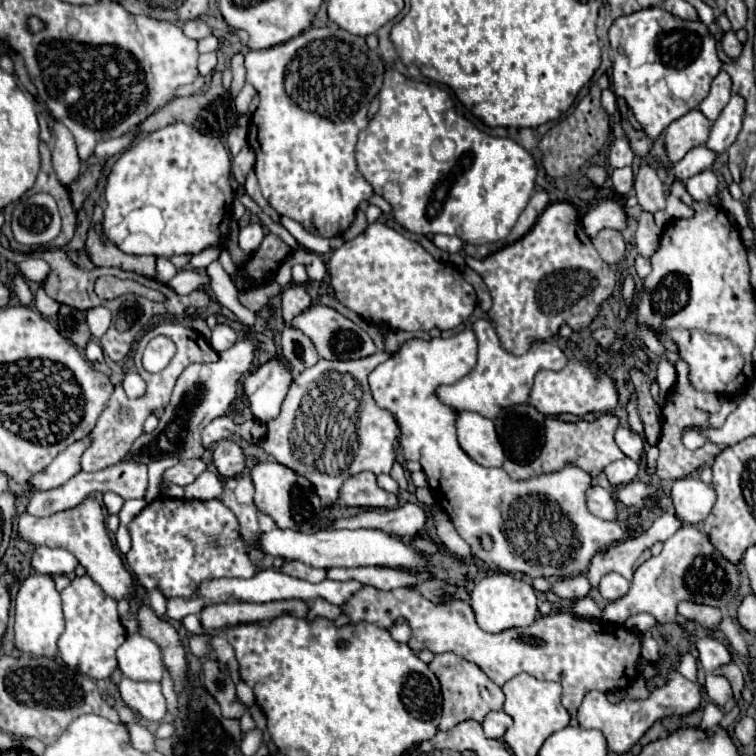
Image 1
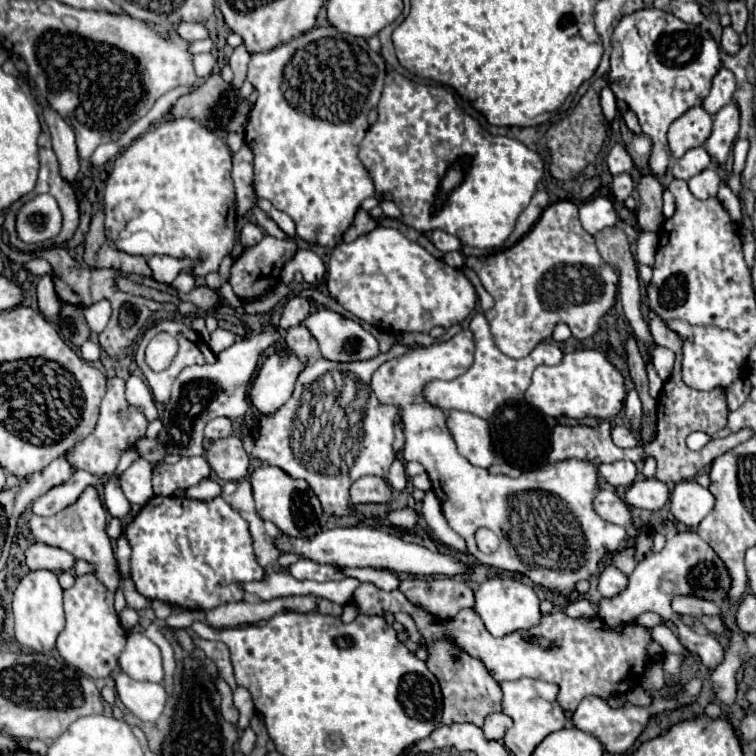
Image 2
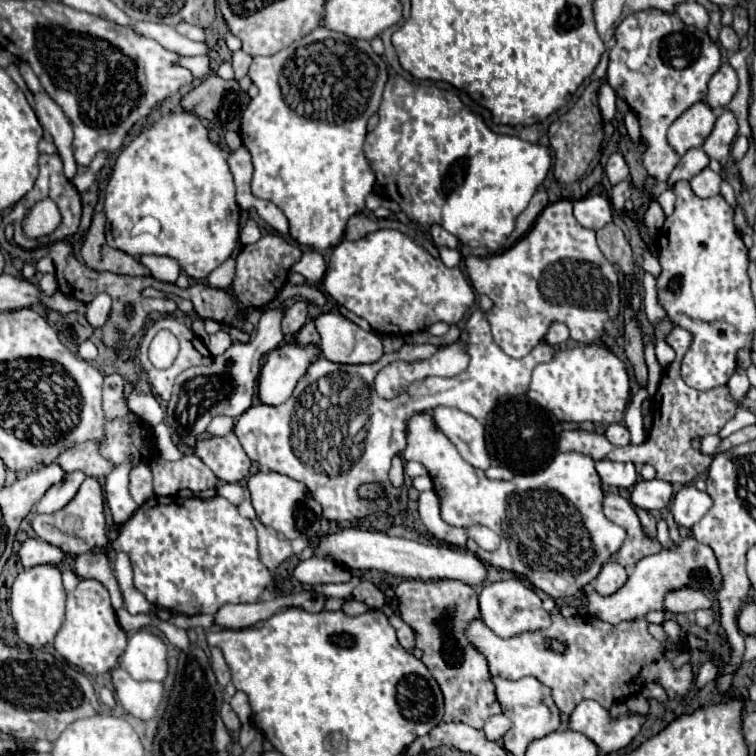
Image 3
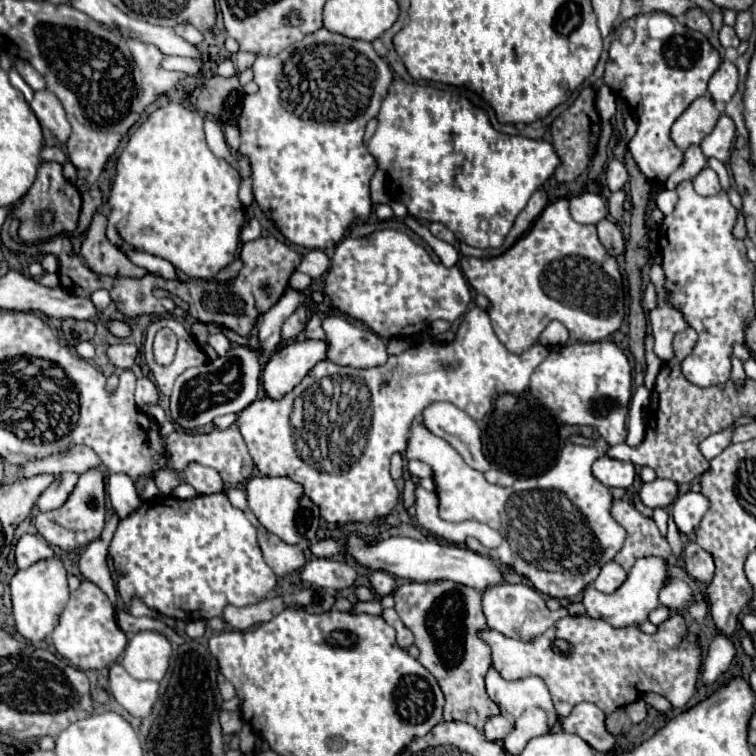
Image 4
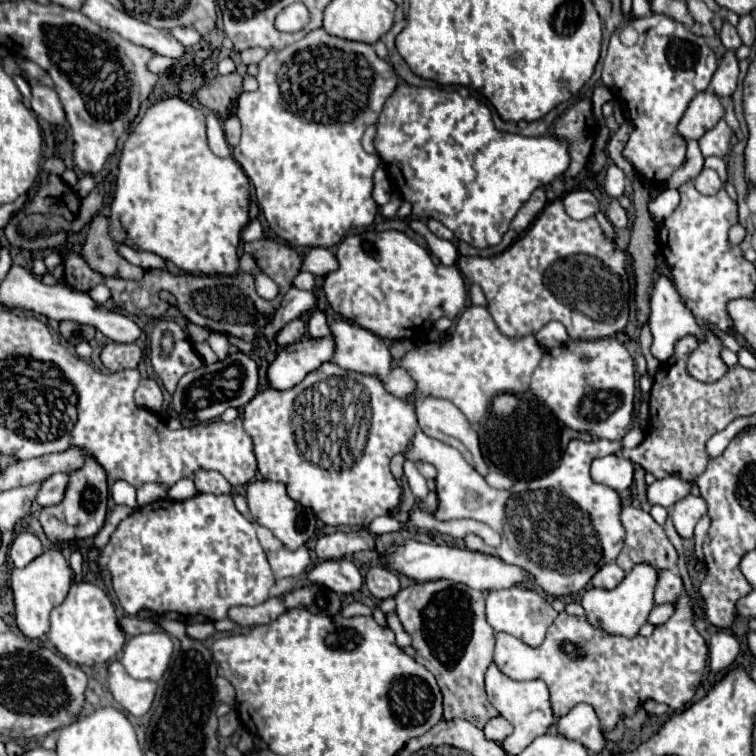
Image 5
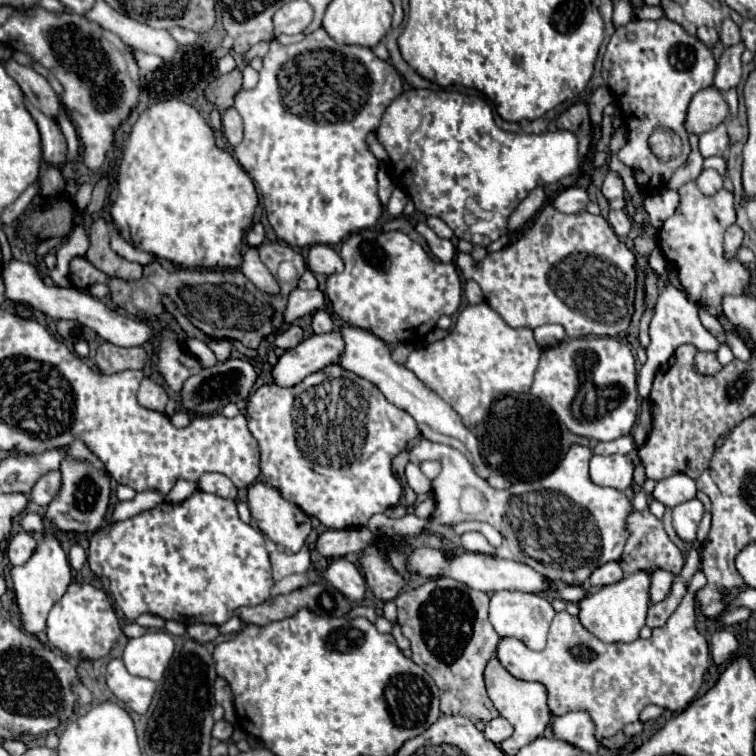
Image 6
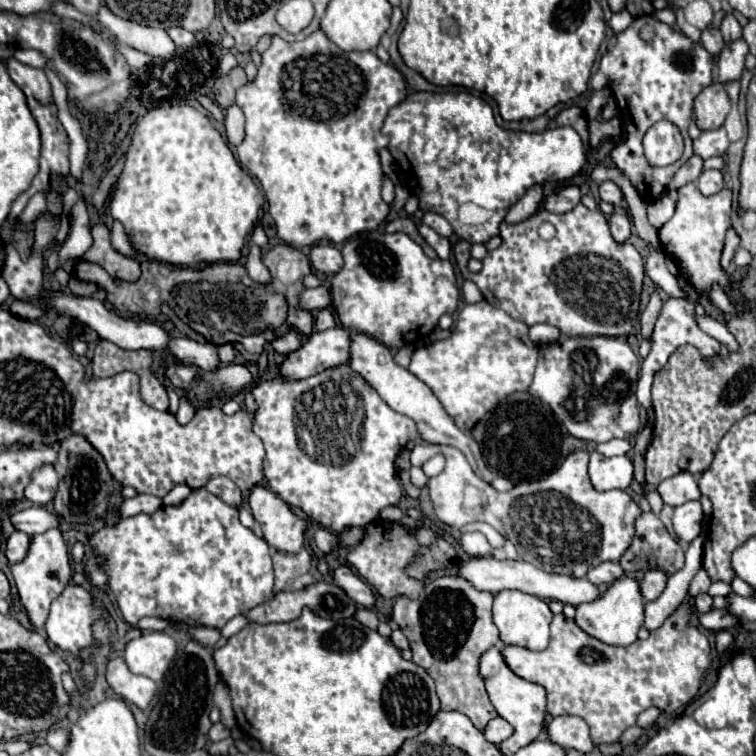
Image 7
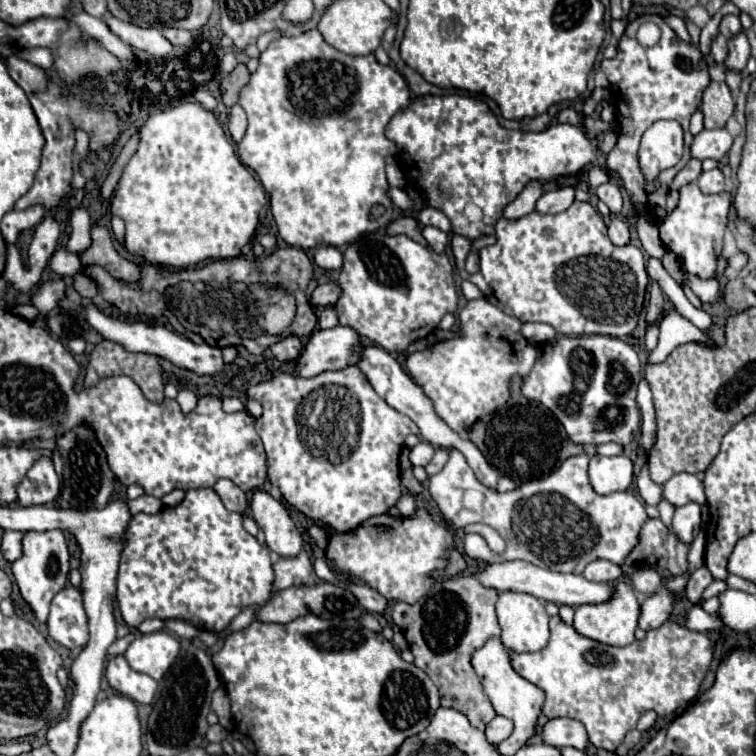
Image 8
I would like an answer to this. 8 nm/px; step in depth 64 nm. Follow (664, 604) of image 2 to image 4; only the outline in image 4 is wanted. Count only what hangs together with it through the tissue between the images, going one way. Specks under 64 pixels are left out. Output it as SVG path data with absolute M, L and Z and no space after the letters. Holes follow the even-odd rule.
M688 542L684 546L684 552L680 556L682 560L682 568L684 572L696 580L696 582L702 582L704 586L708 586L712 582L712 576L714 576L714 558L710 552L702 550L696 546L696 542ZM658 556L640 558L640 560L636 560L636 566L630 570L626 582L616 592L602 594L594 586L588 586L582 602L586 604L586 612L590 618L606 620L608 624L612 624L616 628L628 626L628 624L642 624L648 618L648 614L658 608L658 594L664 588L668 578L670 578L670 562L668 560L658 558Z

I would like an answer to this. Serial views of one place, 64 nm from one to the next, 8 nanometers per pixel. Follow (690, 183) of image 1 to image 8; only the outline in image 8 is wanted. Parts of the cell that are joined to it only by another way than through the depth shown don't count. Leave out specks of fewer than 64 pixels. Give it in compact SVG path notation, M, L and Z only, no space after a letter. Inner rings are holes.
M714 168L710 172L702 172L698 178L698 186L704 194L718 194L724 190L724 176L720 168Z

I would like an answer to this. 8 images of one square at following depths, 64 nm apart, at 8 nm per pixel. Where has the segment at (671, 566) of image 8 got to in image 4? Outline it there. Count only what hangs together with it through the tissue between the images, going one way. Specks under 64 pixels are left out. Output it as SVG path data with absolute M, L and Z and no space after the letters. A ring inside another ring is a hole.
M614 500L610 508L614 520L628 532L622 550L616 554L614 562L618 562L626 572L634 566L634 562L642 556L662 556L670 558L670 546L666 538L660 536L654 520L644 518L630 502Z

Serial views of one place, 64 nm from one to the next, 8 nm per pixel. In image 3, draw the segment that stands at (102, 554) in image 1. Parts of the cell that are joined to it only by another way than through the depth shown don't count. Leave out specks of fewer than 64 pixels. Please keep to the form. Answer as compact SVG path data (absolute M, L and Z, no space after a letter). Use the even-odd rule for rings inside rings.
M86 478L84 484L80 486L78 494L74 500L64 506L62 510L54 514L38 514L32 520L32 528L38 538L46 540L52 546L58 546L70 556L80 556L86 552L94 552L94 548L102 548L106 554L108 550L108 538L106 538L106 522L104 522L104 498L102 498L102 488L96 478Z

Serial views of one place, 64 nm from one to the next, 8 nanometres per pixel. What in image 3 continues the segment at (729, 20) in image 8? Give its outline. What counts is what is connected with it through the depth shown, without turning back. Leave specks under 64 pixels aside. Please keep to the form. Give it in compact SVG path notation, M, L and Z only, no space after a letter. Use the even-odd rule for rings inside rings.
M730 26L722 28L722 32L720 32L720 44L726 50L738 50L738 36L736 36L736 32Z

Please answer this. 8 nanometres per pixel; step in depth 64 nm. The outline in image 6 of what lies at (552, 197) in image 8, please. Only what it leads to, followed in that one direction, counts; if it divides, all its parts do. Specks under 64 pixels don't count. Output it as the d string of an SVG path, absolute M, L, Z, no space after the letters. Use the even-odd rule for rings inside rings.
M566 188L564 192L560 192L556 198L554 198L554 206L564 212L564 214L580 214L586 210L590 198L588 198L588 192L582 190L582 188Z

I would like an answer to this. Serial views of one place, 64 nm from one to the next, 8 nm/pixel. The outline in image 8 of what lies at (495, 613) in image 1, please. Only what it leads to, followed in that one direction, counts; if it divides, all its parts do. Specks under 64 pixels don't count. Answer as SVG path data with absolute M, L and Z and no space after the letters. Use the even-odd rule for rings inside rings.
M500 592L498 594L498 602L496 602L496 616L498 616L498 624L502 628L502 644L512 650L512 652L536 652L542 650L548 644L548 612L542 600L530 596L530 594L522 594L522 592Z

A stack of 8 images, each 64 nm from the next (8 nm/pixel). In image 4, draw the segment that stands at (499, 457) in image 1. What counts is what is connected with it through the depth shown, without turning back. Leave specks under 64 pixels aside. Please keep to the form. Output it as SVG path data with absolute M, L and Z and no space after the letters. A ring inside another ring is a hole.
M436 402L424 410L424 424L430 432L450 442L466 460L468 466L486 472L488 460L482 454L480 426L460 408L450 402Z

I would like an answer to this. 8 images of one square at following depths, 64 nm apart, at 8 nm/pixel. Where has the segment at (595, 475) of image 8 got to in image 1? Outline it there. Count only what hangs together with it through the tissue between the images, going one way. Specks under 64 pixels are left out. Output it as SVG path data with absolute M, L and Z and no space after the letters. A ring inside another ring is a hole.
M620 458L620 460L614 460L612 464L608 464L604 468L604 474L608 476L608 482L612 486L622 486L622 484L628 484L636 478L638 464L630 458Z

